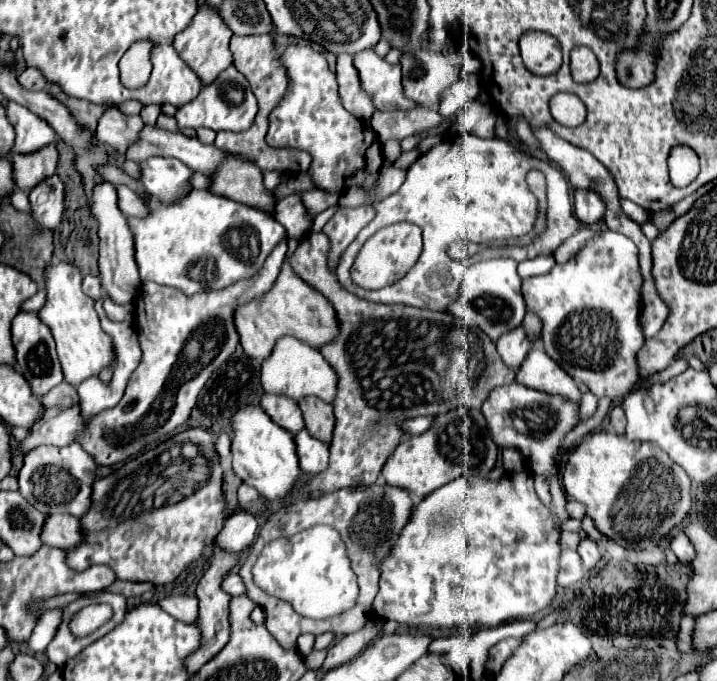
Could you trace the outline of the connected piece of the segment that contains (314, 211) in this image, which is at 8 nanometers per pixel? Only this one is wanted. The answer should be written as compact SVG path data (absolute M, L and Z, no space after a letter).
M319 189L309 190L301 193L301 200L309 215L315 217L324 210L338 203L340 193L329 194Z

